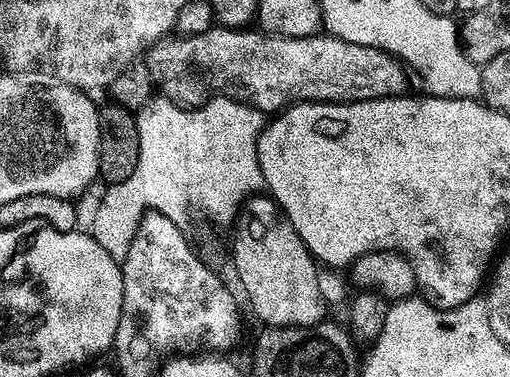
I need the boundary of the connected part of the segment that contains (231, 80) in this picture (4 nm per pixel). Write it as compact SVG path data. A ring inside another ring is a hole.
M216 25L205 33L197 33L196 35L179 35L172 37L164 37L154 44L146 52L145 62L149 73L151 74L151 82L156 88L159 87L164 96L172 99L181 107L194 109L202 107L208 99L212 97L222 97L225 99L234 99L241 103L250 103L251 106L264 113L279 113L291 106L293 103L360 103L361 101L369 101L370 99L394 99L396 95L408 94L407 73L408 68L398 55L391 55L388 51L382 51L380 47L368 45L366 43L350 43L344 39L337 38L336 35L330 33L316 33L305 37L297 37L291 39L287 35L272 35L262 29L236 29L233 27L224 27Z

